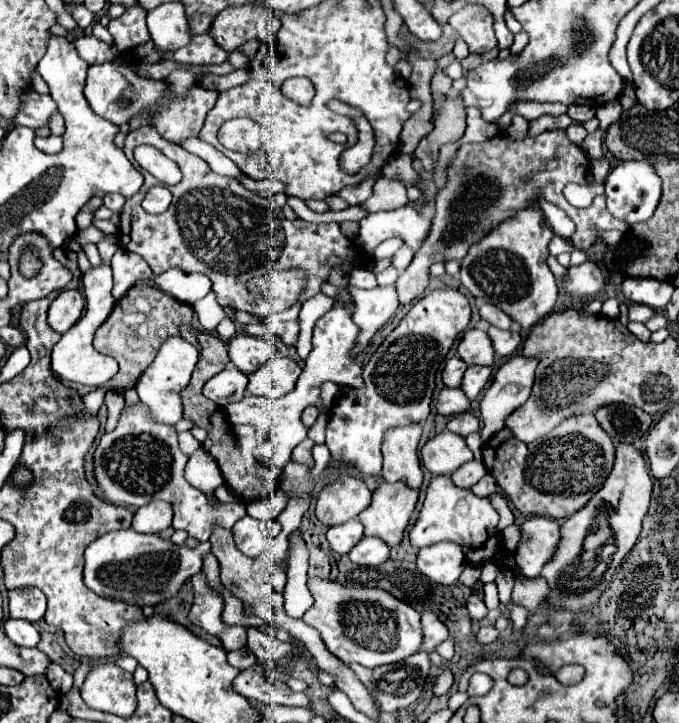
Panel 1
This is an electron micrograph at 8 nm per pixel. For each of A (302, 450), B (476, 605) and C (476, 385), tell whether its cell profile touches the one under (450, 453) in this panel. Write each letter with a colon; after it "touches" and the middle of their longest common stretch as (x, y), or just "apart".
A: apart
B: apart
C: apart

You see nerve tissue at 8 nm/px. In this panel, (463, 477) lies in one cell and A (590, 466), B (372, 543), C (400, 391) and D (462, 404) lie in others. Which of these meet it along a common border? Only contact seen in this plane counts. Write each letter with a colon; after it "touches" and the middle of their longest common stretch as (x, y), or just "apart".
A: touches (484, 465)
B: apart
C: apart
D: apart

